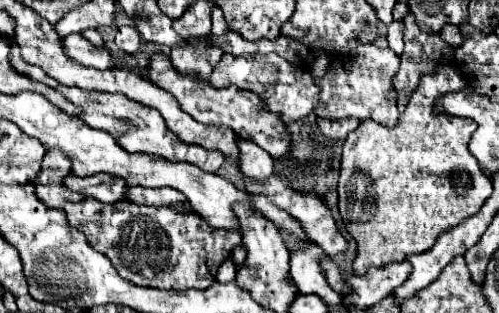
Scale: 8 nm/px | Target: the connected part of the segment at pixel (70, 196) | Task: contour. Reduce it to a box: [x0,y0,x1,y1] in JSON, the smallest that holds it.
[36,150,84,208]

